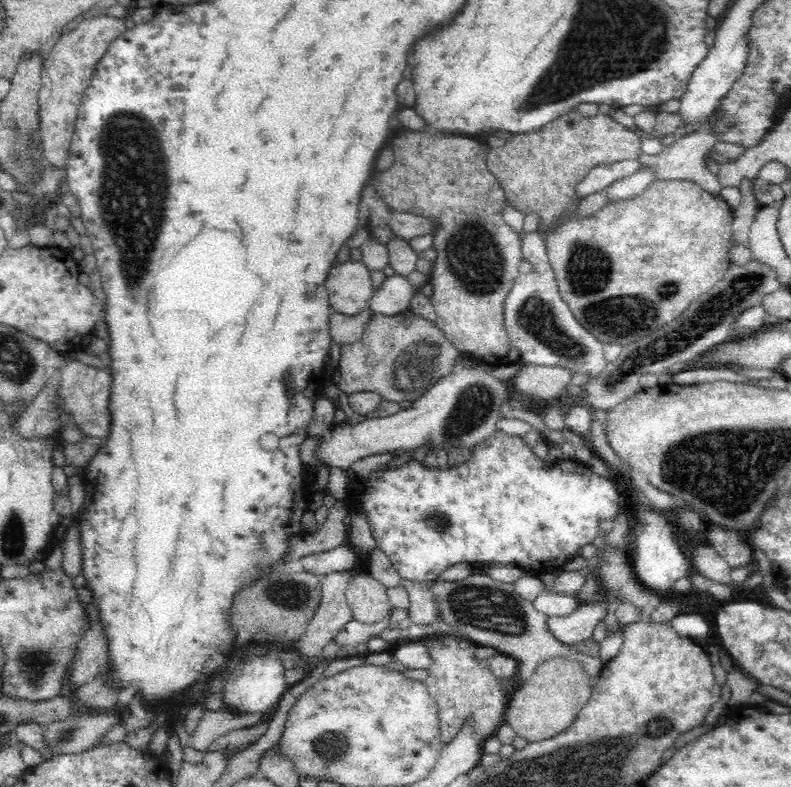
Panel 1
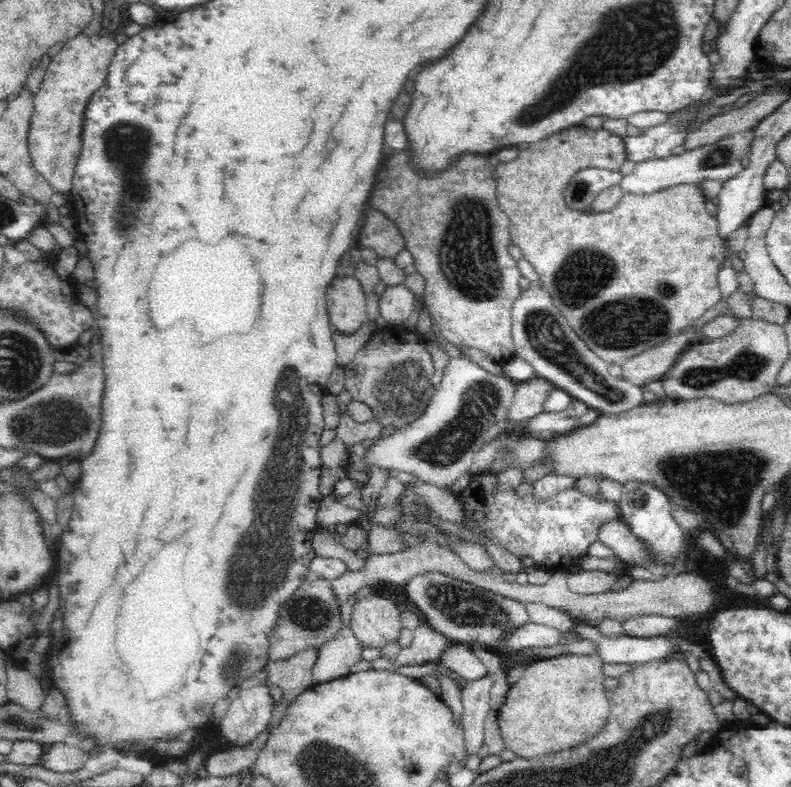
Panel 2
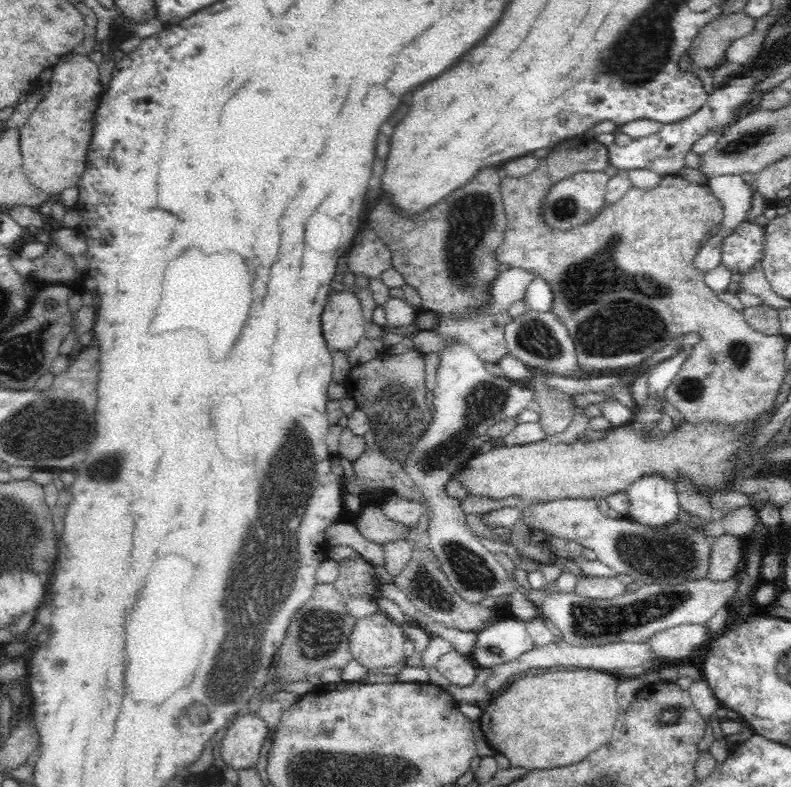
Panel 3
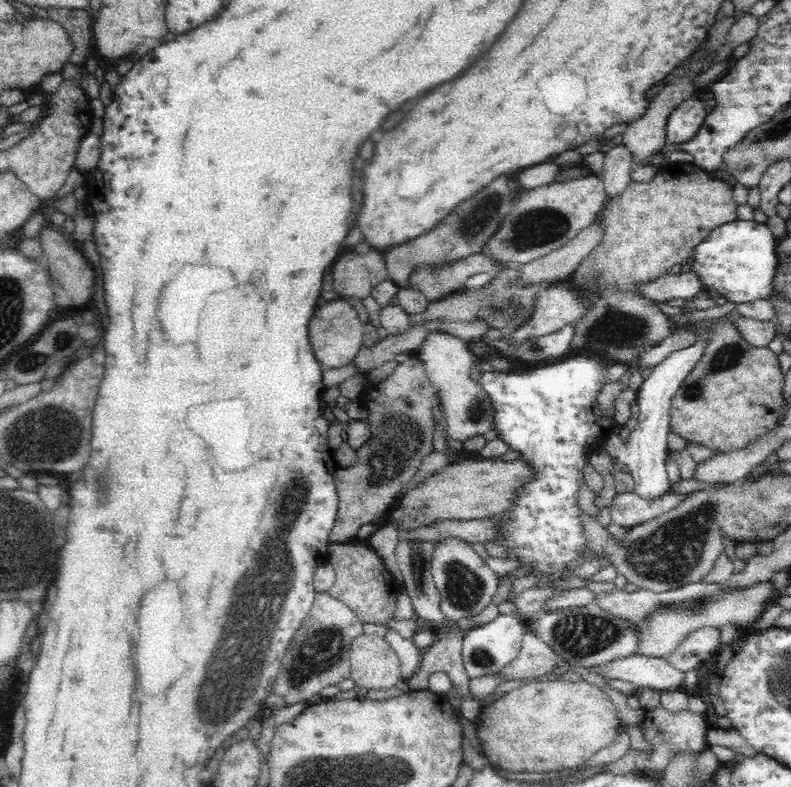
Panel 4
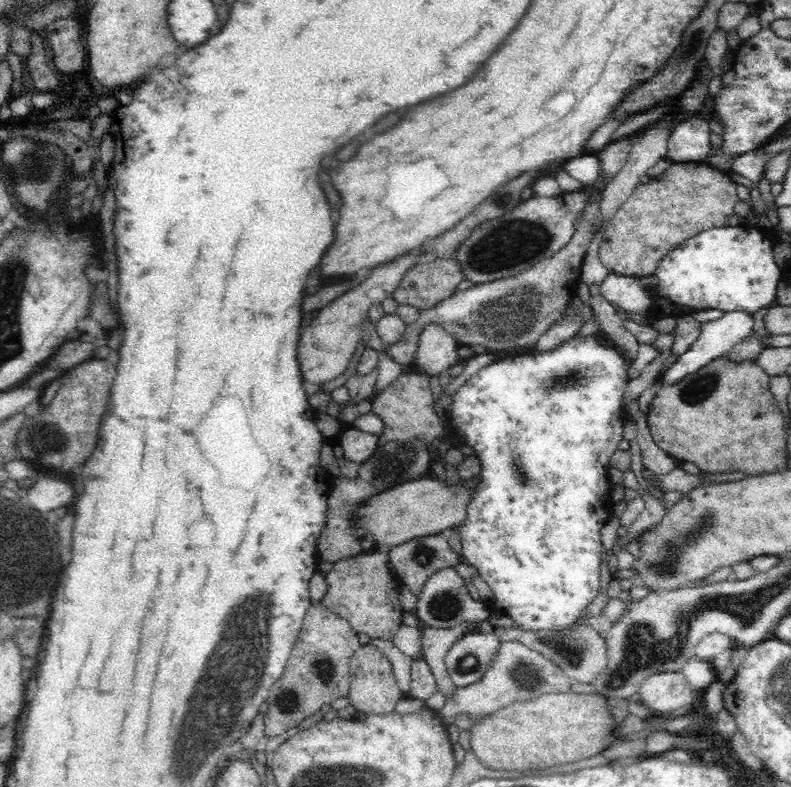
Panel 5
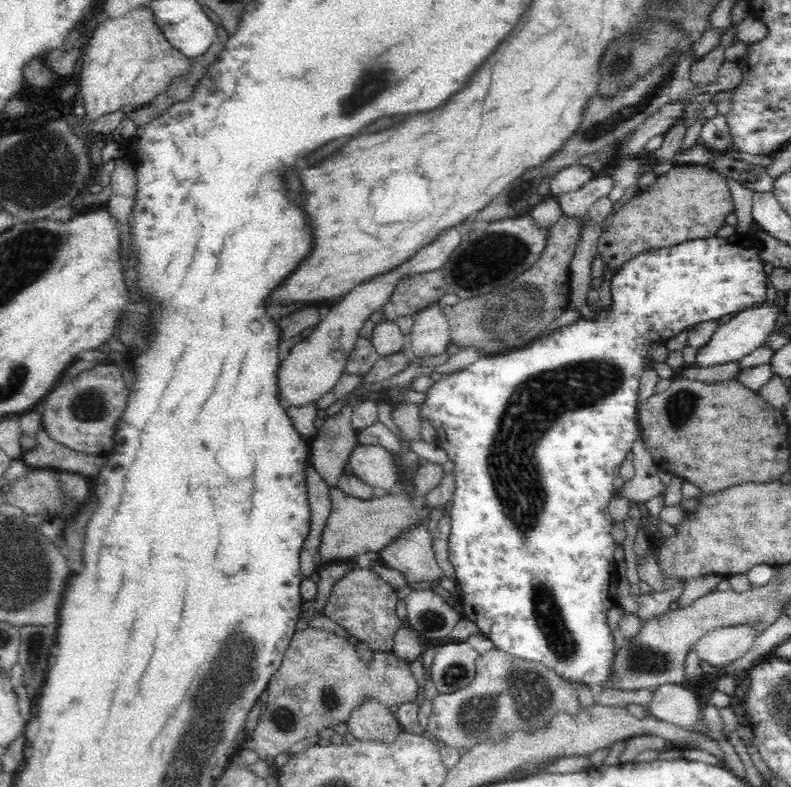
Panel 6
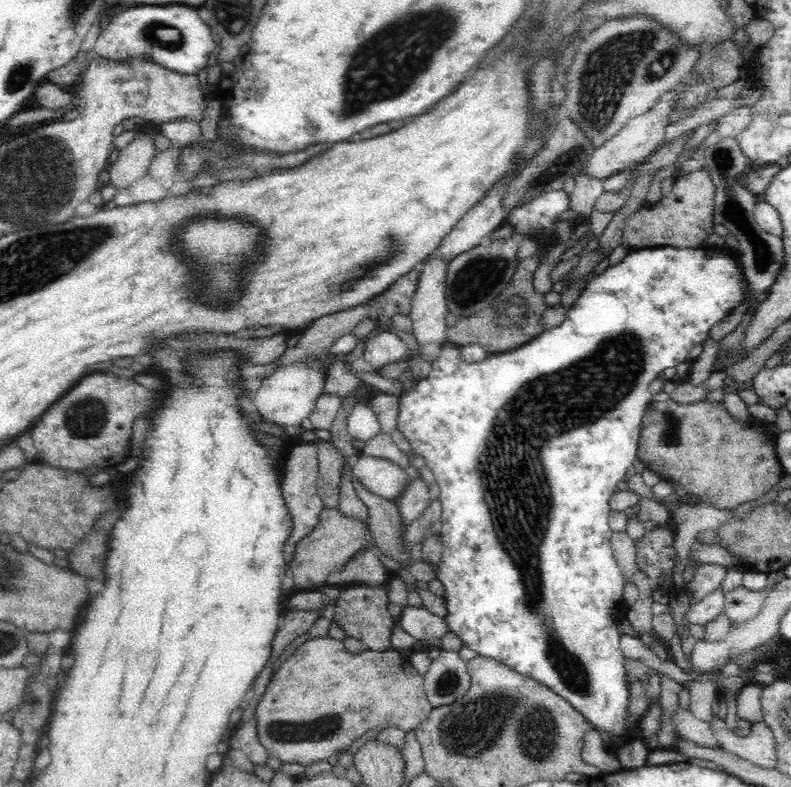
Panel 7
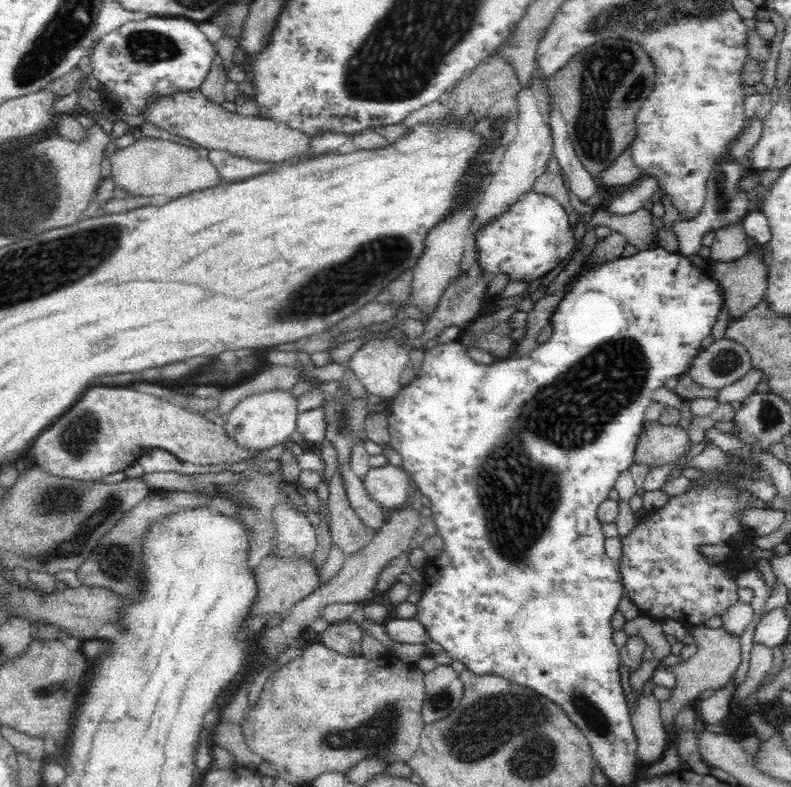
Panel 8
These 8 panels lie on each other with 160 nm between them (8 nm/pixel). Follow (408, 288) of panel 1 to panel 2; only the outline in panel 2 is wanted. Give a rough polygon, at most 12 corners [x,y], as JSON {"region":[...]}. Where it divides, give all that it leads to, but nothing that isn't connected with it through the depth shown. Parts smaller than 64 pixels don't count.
{"region":[[388,285],[378,299],[380,317],[400,326],[415,309],[414,294]]}

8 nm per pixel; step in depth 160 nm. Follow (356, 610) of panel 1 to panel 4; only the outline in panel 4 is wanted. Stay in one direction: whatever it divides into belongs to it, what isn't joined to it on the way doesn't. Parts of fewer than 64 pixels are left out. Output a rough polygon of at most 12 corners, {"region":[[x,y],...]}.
{"region":[[360,635],[349,652],[357,690],[388,690],[400,660],[377,635]]}

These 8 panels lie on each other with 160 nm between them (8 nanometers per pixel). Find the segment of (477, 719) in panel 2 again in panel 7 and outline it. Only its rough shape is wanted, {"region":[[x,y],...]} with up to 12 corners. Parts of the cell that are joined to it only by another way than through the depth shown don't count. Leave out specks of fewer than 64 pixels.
{"region":[[678,709],[674,717],[678,736],[719,751],[711,723],[690,710]]}

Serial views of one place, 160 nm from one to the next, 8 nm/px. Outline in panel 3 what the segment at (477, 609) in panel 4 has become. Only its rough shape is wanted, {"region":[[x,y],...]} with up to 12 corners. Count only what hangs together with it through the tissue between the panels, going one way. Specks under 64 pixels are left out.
{"region":[[458,339],[439,351],[434,418],[403,472],[431,511],[427,547],[466,603],[576,594],[525,590],[444,486],[529,387],[492,376]]}

